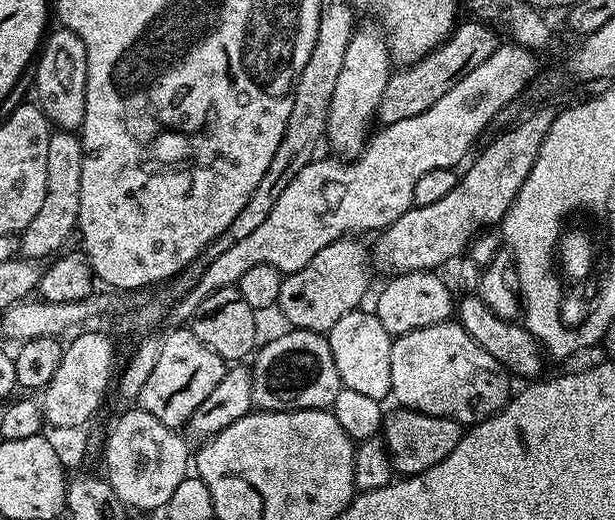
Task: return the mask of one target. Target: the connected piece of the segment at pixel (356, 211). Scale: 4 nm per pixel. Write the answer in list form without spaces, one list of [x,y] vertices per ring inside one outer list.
[[[516,42],[500,44],[496,52],[492,52],[492,56],[484,60],[484,64],[472,68],[472,72],[468,72],[468,76],[464,76],[460,84],[448,88],[448,92],[444,92],[444,96],[440,96],[440,100],[436,100],[436,104],[432,104],[428,112],[420,112],[420,116],[412,116],[408,120],[396,120],[396,124],[391,126],[382,126],[379,134],[377,131],[367,142],[359,158],[342,161],[330,156],[319,157],[300,168],[292,184],[284,188],[280,200],[276,200],[272,212],[268,212],[268,220],[264,220],[264,224],[260,224],[260,228],[256,228],[252,236],[244,236],[244,240],[232,244],[228,252],[220,252],[220,256],[216,256],[216,260],[212,260],[208,268],[202,270],[200,280],[189,287],[185,291],[186,295],[175,304],[170,314],[168,312],[168,318],[174,324],[189,323],[196,308],[200,308],[200,304],[204,304],[204,300],[208,300],[212,292],[226,286],[237,287],[240,276],[244,276],[248,268],[256,268],[256,264],[268,264],[282,271],[283,275],[294,274],[309,264],[316,252],[320,252],[320,248],[328,248],[328,244],[347,236],[361,235],[361,230],[381,232],[396,220],[400,220],[400,216],[404,216],[404,212],[408,212],[414,205],[416,183],[420,181],[420,176],[424,176],[424,172],[436,172],[436,168],[448,170],[457,167],[457,162],[465,163],[466,153],[475,149],[474,141],[485,132],[486,125],[490,121],[493,123],[500,111],[511,105],[515,101],[513,98],[530,81],[533,83],[539,77],[538,58],[535,51]]]

